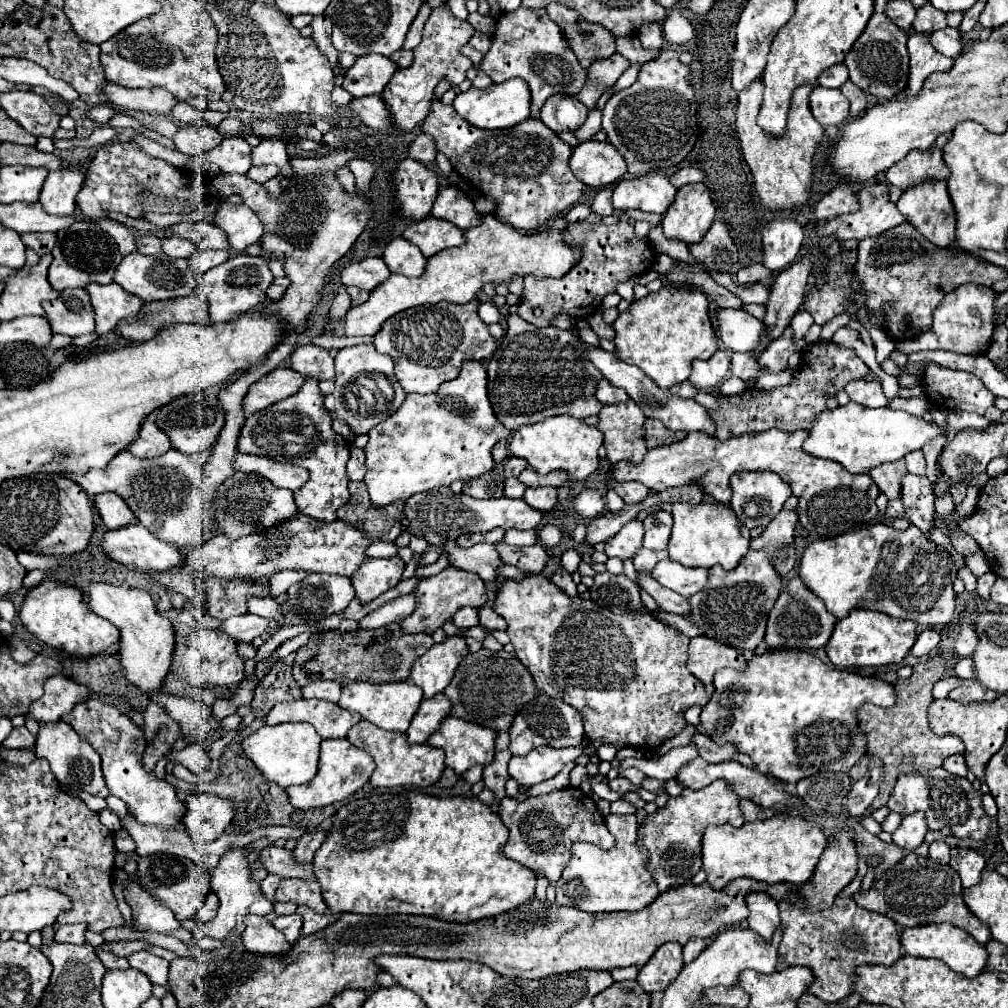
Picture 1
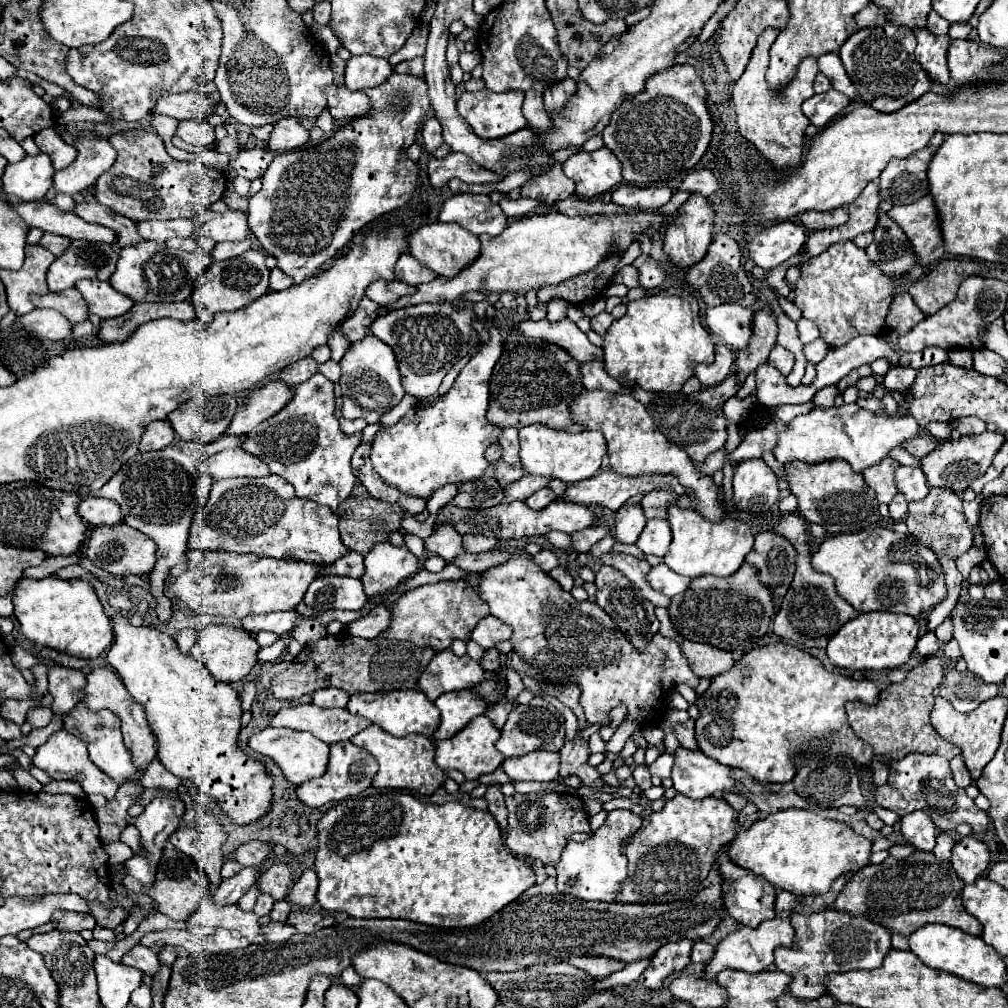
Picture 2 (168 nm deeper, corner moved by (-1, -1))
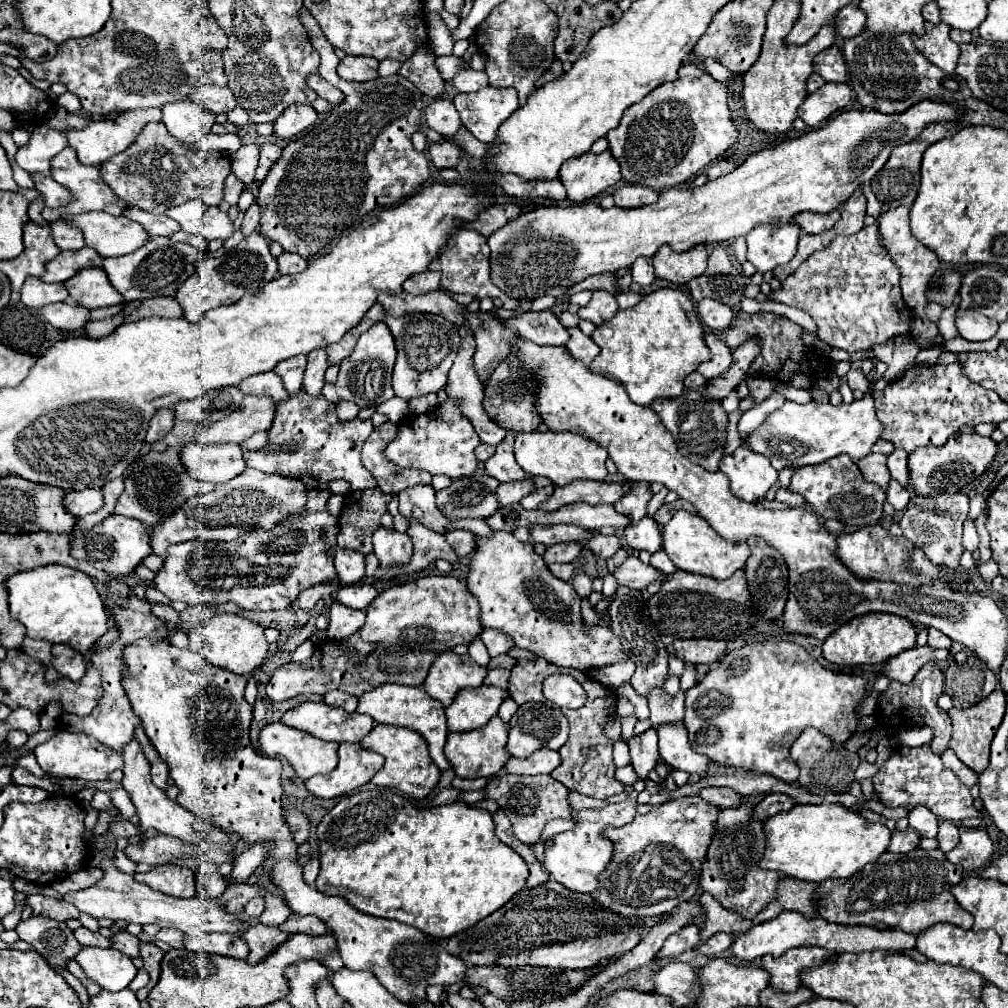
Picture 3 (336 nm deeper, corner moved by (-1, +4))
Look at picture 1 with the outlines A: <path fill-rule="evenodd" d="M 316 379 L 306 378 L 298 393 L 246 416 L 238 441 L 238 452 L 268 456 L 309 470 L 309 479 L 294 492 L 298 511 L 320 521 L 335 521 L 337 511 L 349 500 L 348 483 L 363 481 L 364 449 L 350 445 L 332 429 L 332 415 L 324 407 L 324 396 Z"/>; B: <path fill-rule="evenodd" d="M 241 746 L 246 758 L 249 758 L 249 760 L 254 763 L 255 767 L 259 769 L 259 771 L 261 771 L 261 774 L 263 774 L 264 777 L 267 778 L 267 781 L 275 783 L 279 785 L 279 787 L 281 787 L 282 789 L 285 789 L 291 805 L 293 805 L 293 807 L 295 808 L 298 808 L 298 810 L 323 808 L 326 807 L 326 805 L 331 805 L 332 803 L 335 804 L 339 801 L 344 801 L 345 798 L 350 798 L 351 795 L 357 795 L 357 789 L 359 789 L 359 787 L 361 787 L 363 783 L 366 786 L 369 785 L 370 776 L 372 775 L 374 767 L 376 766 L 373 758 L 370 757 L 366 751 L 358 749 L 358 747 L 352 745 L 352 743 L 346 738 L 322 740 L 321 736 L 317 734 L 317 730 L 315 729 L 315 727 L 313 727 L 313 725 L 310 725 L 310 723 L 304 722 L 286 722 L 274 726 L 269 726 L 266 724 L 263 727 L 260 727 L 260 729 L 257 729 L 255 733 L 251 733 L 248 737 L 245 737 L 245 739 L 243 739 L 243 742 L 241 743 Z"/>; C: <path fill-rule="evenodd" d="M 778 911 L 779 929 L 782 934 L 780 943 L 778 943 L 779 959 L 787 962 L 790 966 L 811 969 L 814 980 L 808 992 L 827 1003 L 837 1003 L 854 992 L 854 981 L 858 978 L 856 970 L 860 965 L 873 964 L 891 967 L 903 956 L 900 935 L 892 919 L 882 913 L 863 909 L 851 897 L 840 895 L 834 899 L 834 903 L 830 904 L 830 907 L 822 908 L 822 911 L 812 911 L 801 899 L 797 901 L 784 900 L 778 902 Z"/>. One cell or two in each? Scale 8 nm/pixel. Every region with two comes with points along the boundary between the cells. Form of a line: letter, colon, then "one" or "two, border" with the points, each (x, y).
A: two, border (350, 445), (348, 459), (345, 464), (345, 471), (350, 480)
B: two, border (322, 740), (319, 743), (317, 769), (312, 779), (301, 784), (290, 784), (285, 789)
C: one

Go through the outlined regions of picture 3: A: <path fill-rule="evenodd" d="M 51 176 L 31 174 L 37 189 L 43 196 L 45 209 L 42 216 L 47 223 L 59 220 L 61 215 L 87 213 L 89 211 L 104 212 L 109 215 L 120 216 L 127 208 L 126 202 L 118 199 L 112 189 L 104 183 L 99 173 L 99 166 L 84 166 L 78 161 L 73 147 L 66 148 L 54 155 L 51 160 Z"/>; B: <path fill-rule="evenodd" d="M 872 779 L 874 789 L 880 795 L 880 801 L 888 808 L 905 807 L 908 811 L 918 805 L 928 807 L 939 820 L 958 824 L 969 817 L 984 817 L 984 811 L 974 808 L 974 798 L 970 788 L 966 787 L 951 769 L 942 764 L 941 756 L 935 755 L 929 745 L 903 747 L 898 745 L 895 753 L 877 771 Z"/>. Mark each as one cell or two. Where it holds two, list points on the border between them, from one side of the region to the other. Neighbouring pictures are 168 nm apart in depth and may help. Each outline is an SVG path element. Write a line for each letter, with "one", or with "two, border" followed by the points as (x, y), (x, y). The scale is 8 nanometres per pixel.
A: two, border (50, 176), (70, 192), (72, 200), (65, 206), (57, 208), (45, 207)
B: one

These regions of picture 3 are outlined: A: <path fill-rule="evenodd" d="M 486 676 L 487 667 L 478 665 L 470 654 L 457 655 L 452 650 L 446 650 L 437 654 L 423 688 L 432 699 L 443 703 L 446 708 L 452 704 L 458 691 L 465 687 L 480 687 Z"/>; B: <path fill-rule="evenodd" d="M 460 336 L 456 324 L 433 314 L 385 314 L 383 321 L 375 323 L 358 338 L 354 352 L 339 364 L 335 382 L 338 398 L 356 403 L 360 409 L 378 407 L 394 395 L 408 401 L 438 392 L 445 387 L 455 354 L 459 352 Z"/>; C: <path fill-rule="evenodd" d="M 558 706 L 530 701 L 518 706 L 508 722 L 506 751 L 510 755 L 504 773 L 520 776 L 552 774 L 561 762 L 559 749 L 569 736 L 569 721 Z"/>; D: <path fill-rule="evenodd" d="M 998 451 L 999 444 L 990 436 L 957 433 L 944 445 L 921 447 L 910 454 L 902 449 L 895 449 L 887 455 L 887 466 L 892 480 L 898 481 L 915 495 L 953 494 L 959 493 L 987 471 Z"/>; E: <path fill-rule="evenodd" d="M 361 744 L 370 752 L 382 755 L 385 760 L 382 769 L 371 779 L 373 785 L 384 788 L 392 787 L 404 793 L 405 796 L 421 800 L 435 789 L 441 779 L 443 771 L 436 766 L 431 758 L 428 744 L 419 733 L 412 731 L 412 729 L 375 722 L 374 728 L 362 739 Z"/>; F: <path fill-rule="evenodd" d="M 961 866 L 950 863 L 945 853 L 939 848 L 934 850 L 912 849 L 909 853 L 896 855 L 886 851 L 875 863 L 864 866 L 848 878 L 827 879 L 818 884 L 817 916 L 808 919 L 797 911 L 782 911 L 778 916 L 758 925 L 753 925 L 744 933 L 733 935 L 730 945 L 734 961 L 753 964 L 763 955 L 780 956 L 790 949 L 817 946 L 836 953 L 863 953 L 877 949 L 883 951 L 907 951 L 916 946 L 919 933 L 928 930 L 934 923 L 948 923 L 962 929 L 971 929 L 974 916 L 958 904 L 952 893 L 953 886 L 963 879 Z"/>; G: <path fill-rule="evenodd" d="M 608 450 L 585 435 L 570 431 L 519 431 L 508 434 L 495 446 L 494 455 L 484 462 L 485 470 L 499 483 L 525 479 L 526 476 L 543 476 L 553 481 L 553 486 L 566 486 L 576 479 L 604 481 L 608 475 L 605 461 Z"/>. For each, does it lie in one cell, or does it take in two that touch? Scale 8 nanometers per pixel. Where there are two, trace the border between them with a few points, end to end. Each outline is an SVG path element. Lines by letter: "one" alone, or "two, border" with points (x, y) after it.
A: one
B: two, border (383, 321), (393, 337), (396, 349), (391, 376), (391, 387), (395, 394)
C: two, border (558, 751), (543, 747), (524, 757), (510, 756)
D: two, border (909, 454), (907, 456), (907, 468), (909, 470), (911, 490)
E: one
F: two, border (817, 916), (839, 924), (867, 925), (878, 929), (896, 928), (916, 935)
G: two, border (514, 433), (514, 457), (527, 475)

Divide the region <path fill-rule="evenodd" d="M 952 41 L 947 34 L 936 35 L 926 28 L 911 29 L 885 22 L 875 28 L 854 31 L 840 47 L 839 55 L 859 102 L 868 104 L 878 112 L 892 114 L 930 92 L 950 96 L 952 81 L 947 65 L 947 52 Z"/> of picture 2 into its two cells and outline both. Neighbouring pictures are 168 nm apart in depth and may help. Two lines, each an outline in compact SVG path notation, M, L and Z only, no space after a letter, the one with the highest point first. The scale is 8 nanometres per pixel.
M891 22L854 31L840 47L839 55L859 102L868 104L878 112L892 114L930 92L949 97L950 88L930 79L926 70L917 62L916 46L913 29Z
M917 28L913 31L917 40L917 62L926 70L930 79L950 88L952 81L947 65L947 52L953 40L947 34L936 35L926 28Z

